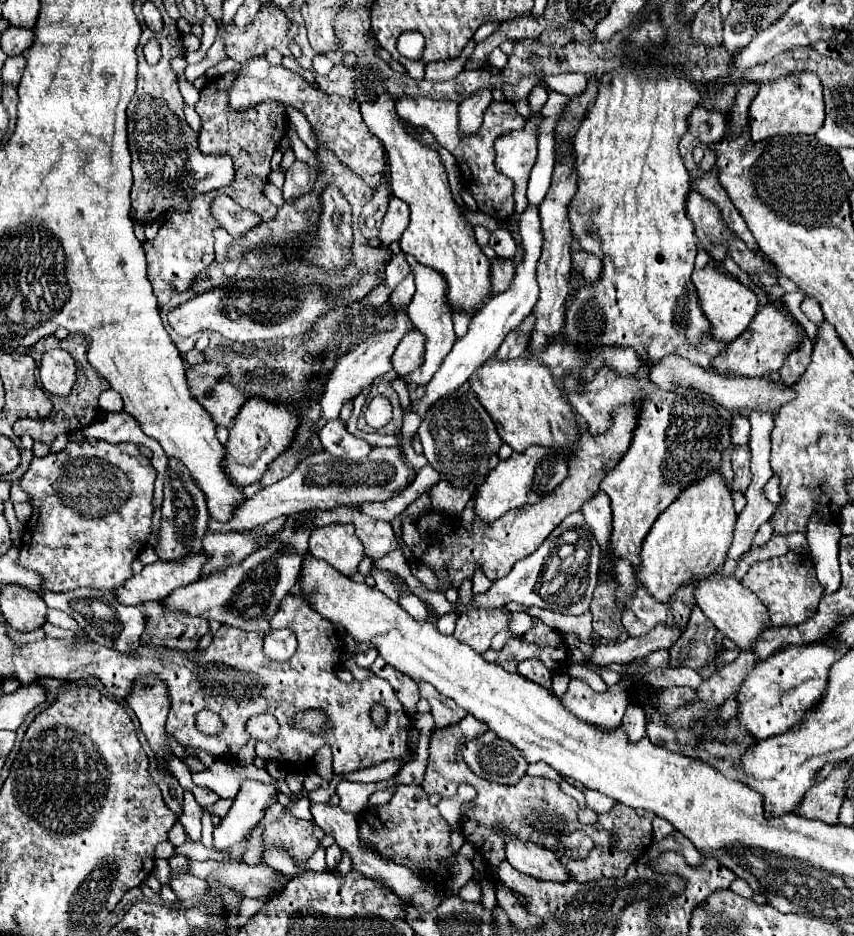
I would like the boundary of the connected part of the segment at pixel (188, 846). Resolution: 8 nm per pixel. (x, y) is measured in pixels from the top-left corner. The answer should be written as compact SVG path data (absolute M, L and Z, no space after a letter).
M185 842L175 847L177 855L184 855L190 860L206 861L216 860L218 862L228 861L227 854L218 850L209 850L201 842Z

